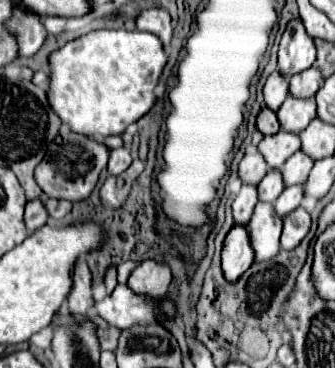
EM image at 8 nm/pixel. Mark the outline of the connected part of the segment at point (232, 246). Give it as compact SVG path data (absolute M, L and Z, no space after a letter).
M233 226L225 236L223 252L221 252L223 278L229 284L233 284L243 276L243 272L251 264L253 264L253 256L251 256L251 246L247 244L247 230Z

